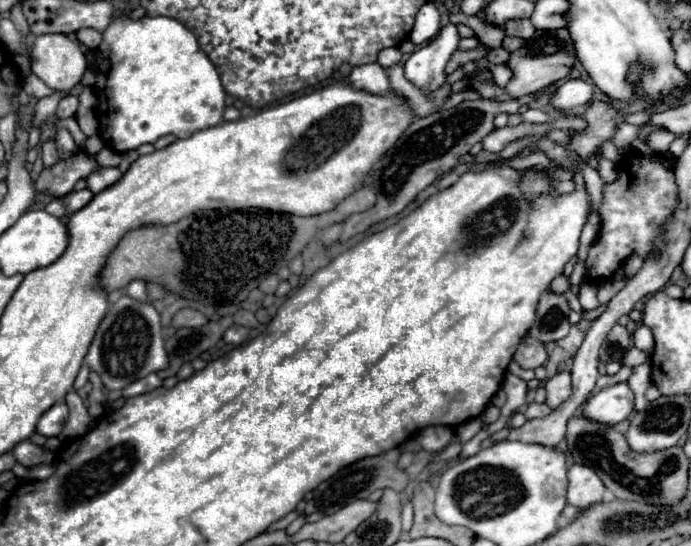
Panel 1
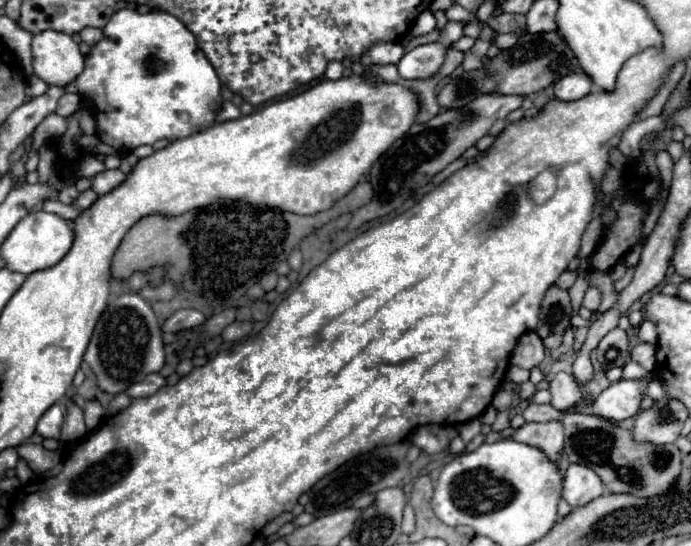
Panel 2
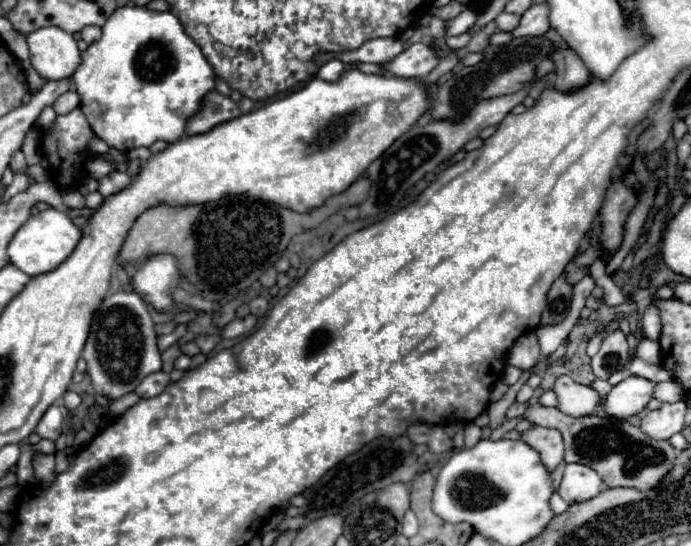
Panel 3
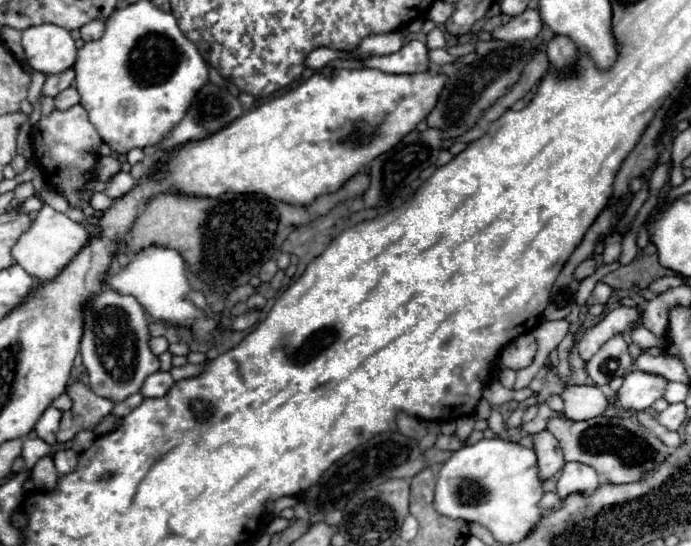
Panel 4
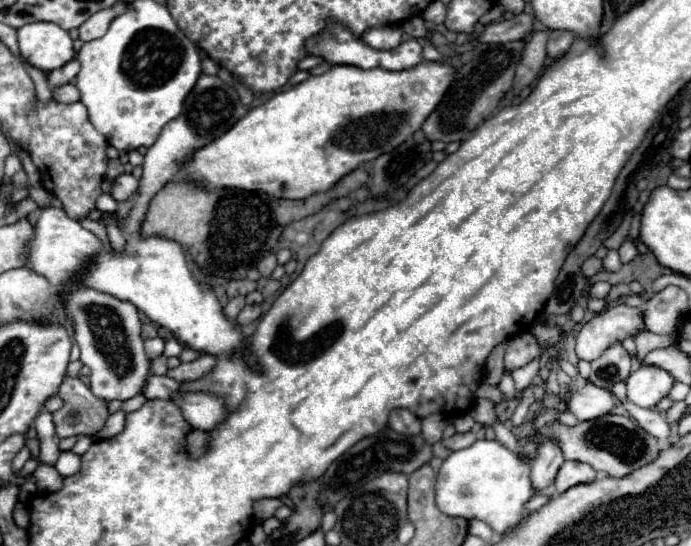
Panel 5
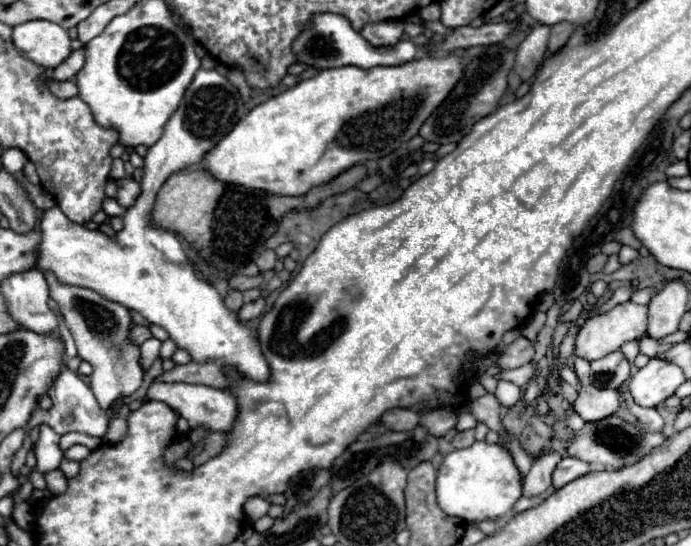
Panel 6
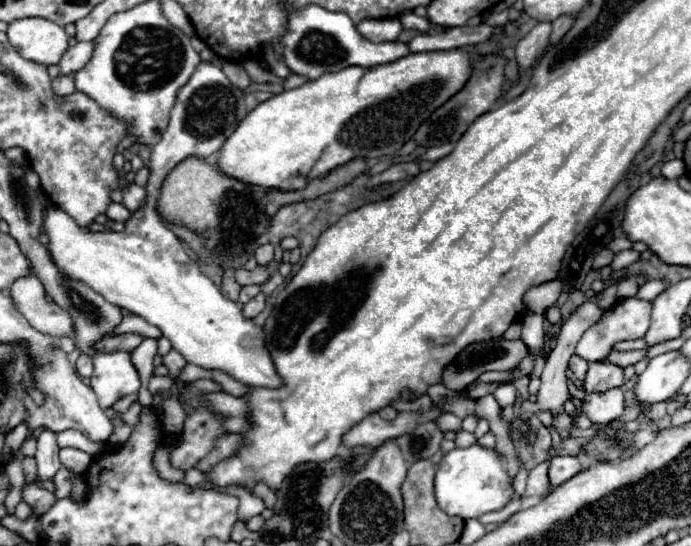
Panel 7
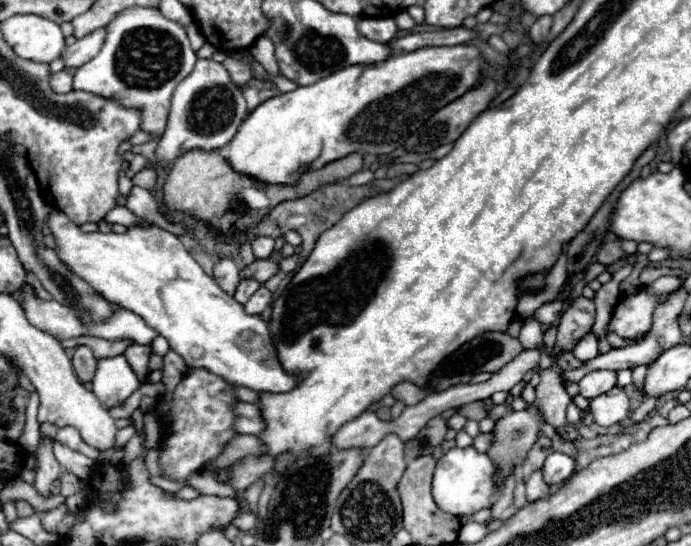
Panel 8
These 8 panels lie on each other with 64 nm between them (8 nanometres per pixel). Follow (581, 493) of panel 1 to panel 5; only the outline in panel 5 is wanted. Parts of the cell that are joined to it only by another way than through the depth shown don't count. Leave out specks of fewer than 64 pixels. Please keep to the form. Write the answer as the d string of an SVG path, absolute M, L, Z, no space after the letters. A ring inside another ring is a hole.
M568 460L562 464L562 468L558 470L556 476L556 490L558 494L564 494L568 488L576 486L576 484L590 484L592 480L596 480L596 470L584 462L574 462Z

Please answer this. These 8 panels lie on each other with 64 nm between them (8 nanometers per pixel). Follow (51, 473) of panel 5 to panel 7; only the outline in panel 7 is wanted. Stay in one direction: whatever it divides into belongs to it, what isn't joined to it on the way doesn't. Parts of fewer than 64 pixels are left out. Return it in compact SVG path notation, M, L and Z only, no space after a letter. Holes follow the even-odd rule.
M60 468L58 472L56 472L56 476L52 478L52 482L54 482L54 488L56 488L56 498L66 498L68 494L70 494L70 490L72 490L72 472L70 470L66 470L66 468Z

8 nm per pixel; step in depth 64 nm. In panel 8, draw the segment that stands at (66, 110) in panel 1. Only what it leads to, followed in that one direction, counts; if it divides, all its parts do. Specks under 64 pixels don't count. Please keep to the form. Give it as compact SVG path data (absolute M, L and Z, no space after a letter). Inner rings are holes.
M60 70L56 74L52 74L52 80L50 80L50 86L54 92L58 94L66 94L72 90L72 74L68 70Z

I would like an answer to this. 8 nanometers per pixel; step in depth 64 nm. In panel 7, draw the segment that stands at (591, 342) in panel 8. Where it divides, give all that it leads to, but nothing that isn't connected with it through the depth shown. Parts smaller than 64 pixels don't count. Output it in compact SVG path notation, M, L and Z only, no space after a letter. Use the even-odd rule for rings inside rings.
M626 298L616 302L596 324L592 324L592 328L588 328L588 332L584 332L584 336L576 346L576 354L586 362L598 362L598 360L604 360L614 350L616 342L644 338L650 326L650 308L652 308L650 302L644 302L638 298Z

